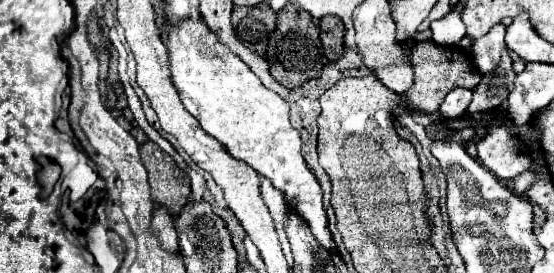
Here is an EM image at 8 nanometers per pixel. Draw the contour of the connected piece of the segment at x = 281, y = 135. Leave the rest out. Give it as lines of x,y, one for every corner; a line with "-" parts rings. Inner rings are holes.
202,20
172,26
166,36
166,46
170,52
172,80
186,110
198,118
210,136
216,138
218,130
218,142
230,156
248,162
258,174
270,178
286,196
288,206
308,222
316,240
324,248
336,250
322,206
322,190
300,154
300,132
290,124
288,104
268,90
250,66
232,54

